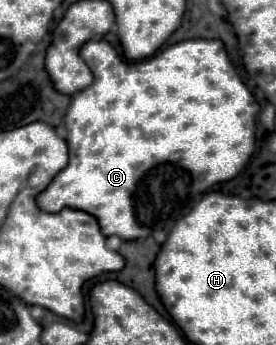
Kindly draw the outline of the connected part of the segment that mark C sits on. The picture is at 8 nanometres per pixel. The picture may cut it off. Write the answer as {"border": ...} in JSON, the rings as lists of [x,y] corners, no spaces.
{"border":[[[89,40],[83,48],[81,48],[81,58],[85,60],[85,64],[91,68],[95,80],[91,86],[87,86],[85,90],[77,92],[73,96],[71,106],[67,108],[65,114],[65,126],[67,126],[67,144],[69,144],[69,164],[67,168],[63,168],[55,180],[49,184],[49,188],[39,194],[37,204],[41,210],[45,212],[59,212],[63,208],[75,208],[75,210],[85,210],[89,214],[93,214],[105,236],[119,236],[123,240],[135,240],[135,238],[147,238],[151,236],[153,230],[171,230],[173,224],[191,212],[191,208],[197,202],[197,188],[199,188],[199,200],[201,196],[219,182],[227,182],[231,178],[235,178],[239,174],[239,170],[244,168],[249,162],[255,151],[255,116],[259,112],[259,104],[253,98],[253,94],[247,90],[247,86],[241,82],[239,74],[235,72],[227,50],[223,46],[221,40],[183,40],[177,42],[173,46],[167,46],[165,50],[157,52],[155,56],[147,58],[147,60],[139,60],[139,62],[131,62],[131,60],[123,60],[115,48],[105,42],[105,40]]]}

